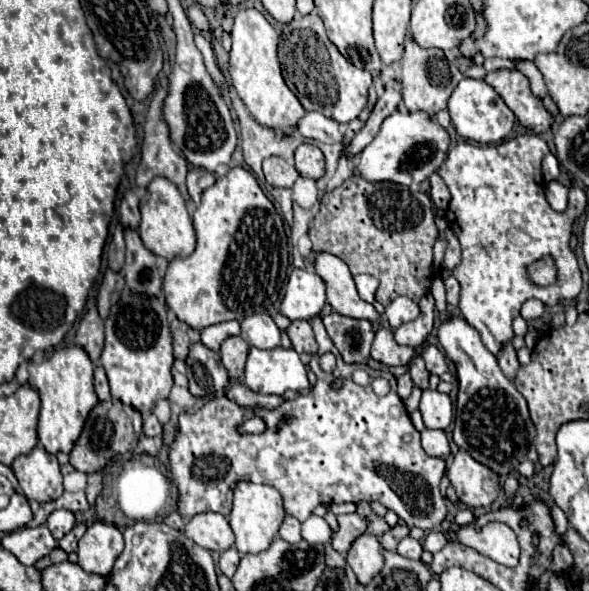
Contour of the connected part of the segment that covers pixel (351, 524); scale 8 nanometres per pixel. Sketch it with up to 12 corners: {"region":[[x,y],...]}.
{"region":[[358,513],[338,515],[332,547],[346,555],[366,531]]}

